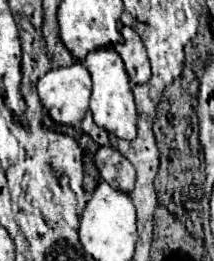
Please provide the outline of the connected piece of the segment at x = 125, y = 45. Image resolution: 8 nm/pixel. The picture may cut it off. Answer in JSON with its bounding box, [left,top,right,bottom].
[114,27,150,85]

